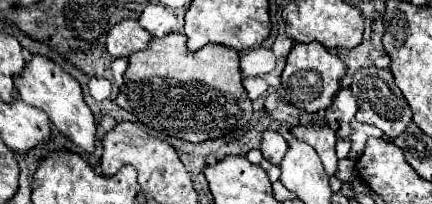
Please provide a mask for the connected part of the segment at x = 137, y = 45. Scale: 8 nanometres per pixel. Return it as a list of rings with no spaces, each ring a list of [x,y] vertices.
[[[125,19],[117,23],[107,35],[107,51],[113,57],[129,57],[135,51],[149,47],[153,35],[145,31],[137,19]]]

